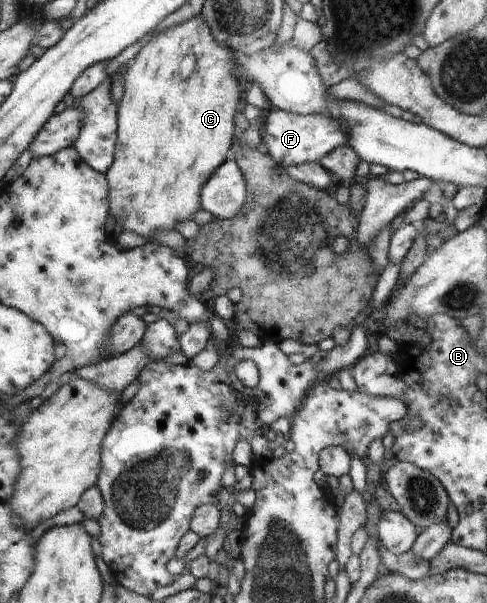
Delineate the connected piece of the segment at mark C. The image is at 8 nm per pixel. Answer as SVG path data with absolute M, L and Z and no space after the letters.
M204 16L196 17L183 24L165 30L155 36L146 47L140 51L137 57L130 62L129 72L125 77L125 98L119 108L119 140L117 143L117 156L112 169L107 173L111 183L111 215L124 227L124 230L134 231L147 238L150 242L155 240L158 231L172 231L182 221L194 220L195 215L205 207L202 192L209 183L211 177L220 168L230 151L230 145L234 141L234 113L238 105L237 78L233 77L233 53L228 48L216 45L210 26Z

